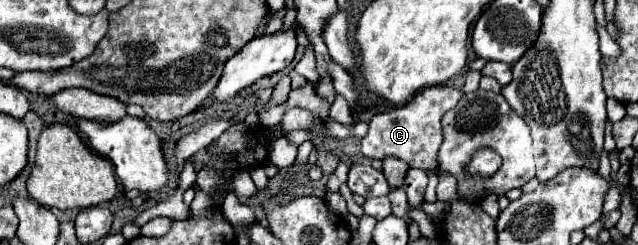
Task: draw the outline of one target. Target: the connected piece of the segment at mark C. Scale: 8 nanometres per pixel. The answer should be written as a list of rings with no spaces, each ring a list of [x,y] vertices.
[[[431,86],[415,96],[405,106],[393,107],[376,114],[369,122],[369,132],[361,140],[361,152],[367,158],[385,158],[397,156],[403,162],[409,162],[413,168],[435,170],[437,168],[437,150],[443,142],[441,134],[441,116],[451,110],[461,98],[461,92],[451,86]]]

